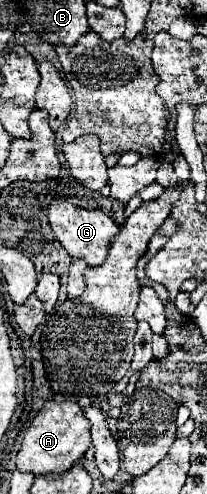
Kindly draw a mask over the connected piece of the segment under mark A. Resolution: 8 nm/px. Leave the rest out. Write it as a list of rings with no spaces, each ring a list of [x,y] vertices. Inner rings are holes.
[[[47,401],[25,431],[21,449],[17,453],[17,469],[33,475],[63,473],[75,465],[91,445],[91,425],[83,409],[73,401]]]

